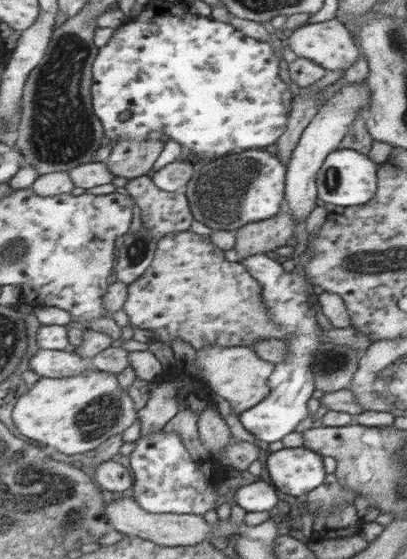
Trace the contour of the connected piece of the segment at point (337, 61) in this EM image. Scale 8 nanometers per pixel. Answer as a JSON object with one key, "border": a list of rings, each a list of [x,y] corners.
{"border":[[[336,19],[295,28],[287,44],[298,57],[315,61],[332,71],[345,70],[360,55],[349,29]]]}

